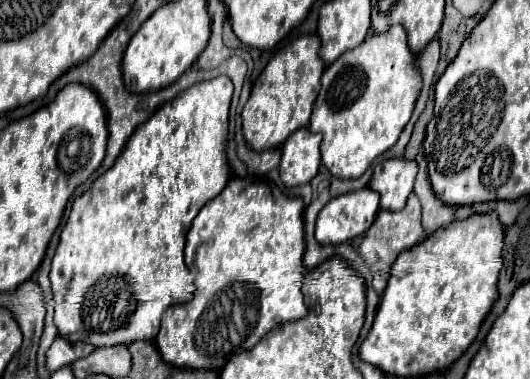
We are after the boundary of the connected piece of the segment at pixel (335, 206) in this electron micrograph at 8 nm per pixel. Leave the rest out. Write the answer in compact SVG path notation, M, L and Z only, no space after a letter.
M369 187L331 199L319 213L315 237L323 245L341 245L363 235L379 211L379 195Z

